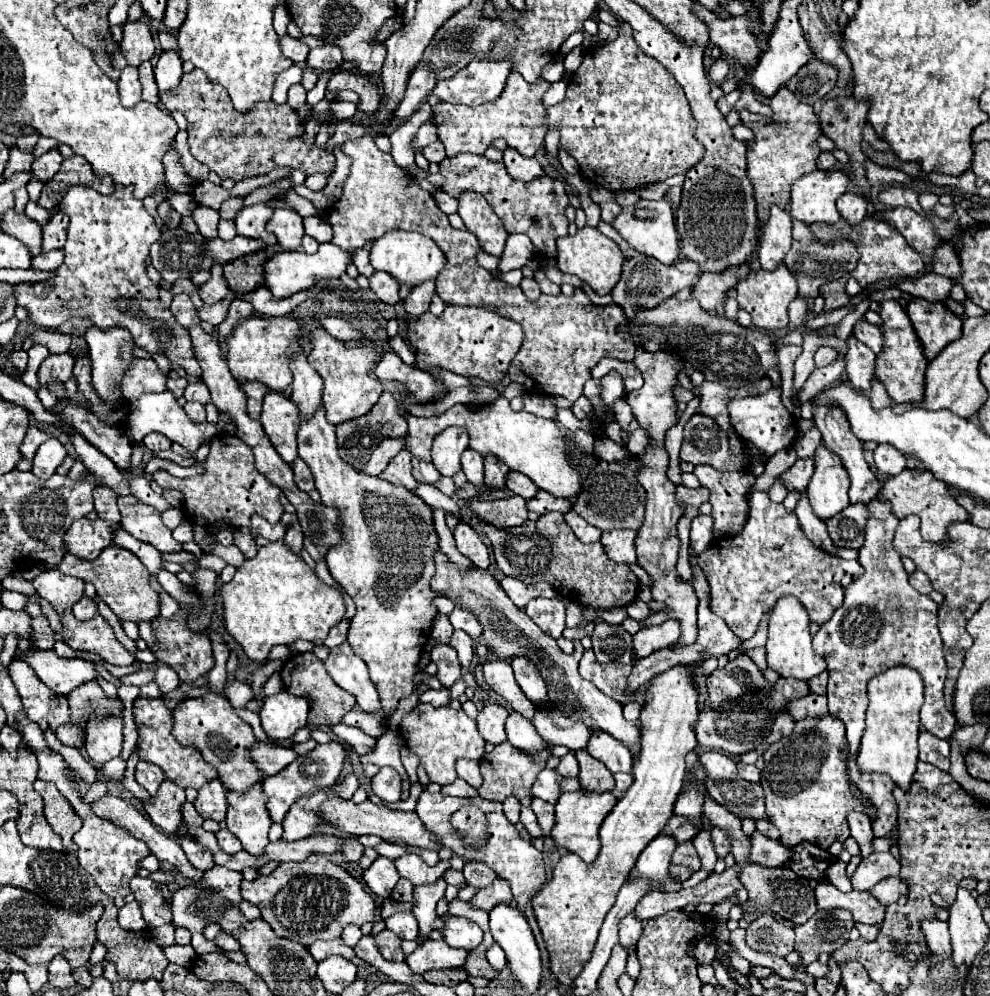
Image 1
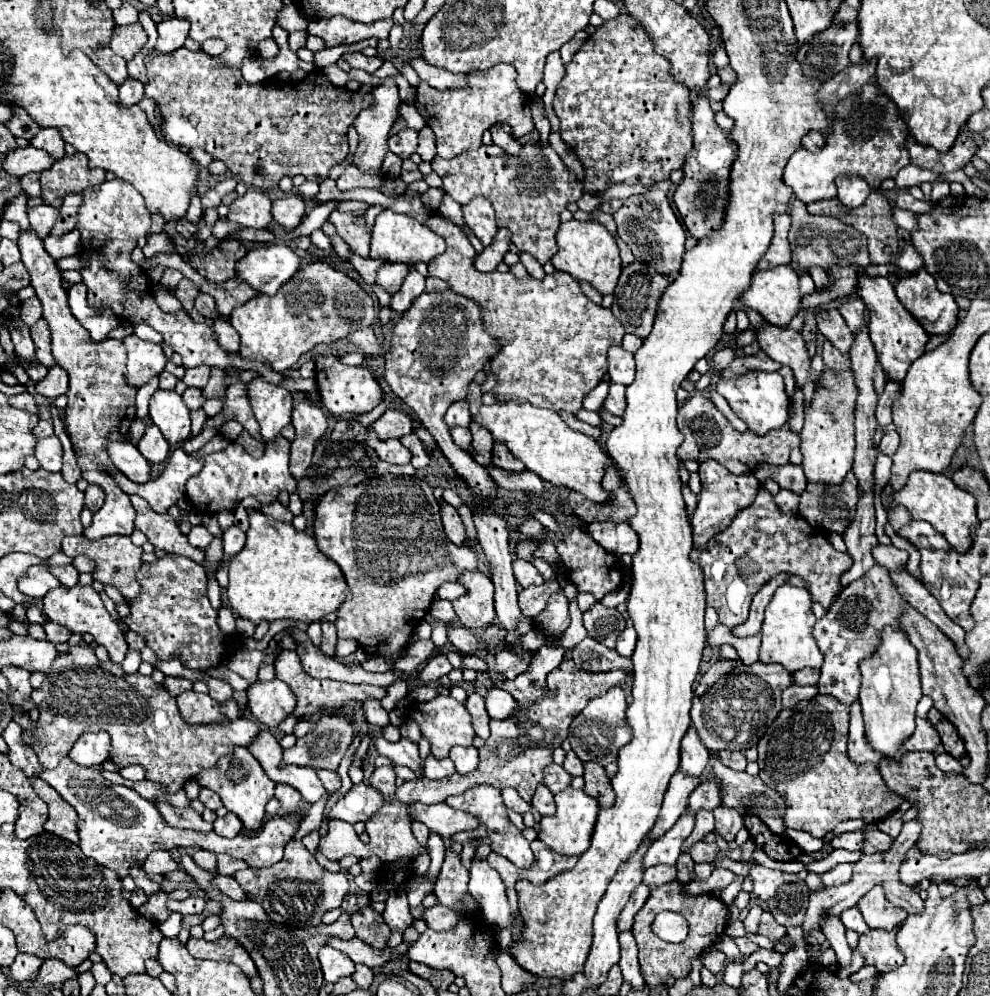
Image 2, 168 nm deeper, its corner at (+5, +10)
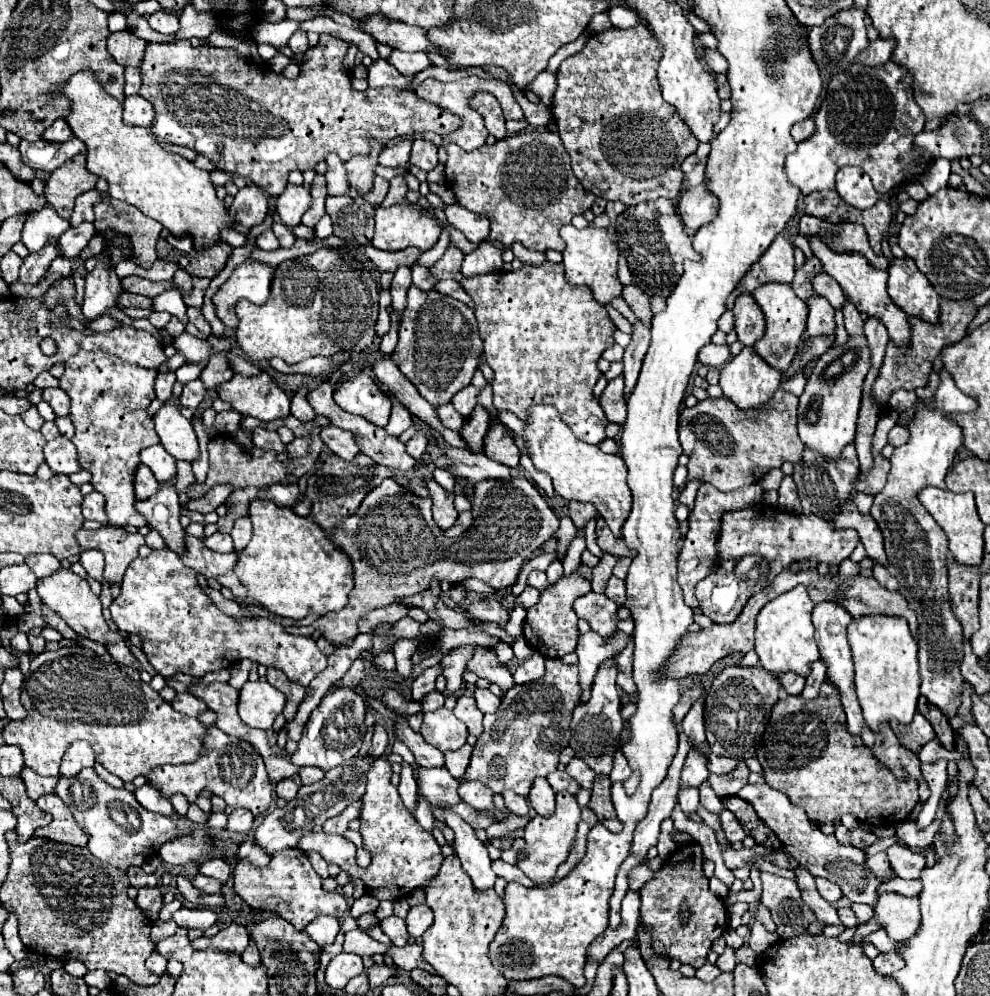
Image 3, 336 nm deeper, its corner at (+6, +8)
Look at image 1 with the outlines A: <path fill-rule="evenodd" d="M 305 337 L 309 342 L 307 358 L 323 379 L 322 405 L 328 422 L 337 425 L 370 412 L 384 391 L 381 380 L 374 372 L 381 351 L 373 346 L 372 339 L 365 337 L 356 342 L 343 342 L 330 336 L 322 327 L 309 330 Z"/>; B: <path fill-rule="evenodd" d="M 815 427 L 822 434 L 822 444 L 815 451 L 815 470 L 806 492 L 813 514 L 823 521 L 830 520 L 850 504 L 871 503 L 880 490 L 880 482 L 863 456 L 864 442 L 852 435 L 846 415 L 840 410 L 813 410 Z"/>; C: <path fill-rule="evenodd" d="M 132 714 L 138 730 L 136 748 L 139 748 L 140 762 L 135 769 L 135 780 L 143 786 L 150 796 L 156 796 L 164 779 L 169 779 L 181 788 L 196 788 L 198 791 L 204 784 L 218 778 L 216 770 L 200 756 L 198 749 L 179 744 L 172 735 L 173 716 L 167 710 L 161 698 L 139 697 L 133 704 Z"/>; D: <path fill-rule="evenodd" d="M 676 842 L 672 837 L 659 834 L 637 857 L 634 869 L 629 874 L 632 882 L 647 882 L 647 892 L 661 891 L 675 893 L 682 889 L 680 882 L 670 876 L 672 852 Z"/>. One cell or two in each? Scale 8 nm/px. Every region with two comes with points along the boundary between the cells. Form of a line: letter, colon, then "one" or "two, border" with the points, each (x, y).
A: one
B: two, border (822, 442), (828, 450), (837, 456), (848, 475), (849, 487), (847, 495), (850, 503)
C: two, border (140, 761), (146, 760), (154, 763), (162, 771), (164, 778)
D: one

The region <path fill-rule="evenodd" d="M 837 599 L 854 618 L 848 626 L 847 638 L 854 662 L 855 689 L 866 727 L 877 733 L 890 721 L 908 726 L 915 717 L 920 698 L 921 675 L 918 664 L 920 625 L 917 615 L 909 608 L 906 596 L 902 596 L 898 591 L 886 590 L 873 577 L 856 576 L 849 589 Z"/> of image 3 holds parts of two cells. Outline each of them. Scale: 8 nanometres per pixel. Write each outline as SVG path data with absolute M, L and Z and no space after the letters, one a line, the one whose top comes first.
M856 576L849 589L837 598L854 619L882 615L907 620L915 641L920 641L917 615L908 606L906 596L898 591L886 590L875 578Z
M882 615L853 619L847 638L854 662L855 689L866 727L877 733L890 721L905 726L911 724L920 698L921 675L918 641L914 640L907 620Z

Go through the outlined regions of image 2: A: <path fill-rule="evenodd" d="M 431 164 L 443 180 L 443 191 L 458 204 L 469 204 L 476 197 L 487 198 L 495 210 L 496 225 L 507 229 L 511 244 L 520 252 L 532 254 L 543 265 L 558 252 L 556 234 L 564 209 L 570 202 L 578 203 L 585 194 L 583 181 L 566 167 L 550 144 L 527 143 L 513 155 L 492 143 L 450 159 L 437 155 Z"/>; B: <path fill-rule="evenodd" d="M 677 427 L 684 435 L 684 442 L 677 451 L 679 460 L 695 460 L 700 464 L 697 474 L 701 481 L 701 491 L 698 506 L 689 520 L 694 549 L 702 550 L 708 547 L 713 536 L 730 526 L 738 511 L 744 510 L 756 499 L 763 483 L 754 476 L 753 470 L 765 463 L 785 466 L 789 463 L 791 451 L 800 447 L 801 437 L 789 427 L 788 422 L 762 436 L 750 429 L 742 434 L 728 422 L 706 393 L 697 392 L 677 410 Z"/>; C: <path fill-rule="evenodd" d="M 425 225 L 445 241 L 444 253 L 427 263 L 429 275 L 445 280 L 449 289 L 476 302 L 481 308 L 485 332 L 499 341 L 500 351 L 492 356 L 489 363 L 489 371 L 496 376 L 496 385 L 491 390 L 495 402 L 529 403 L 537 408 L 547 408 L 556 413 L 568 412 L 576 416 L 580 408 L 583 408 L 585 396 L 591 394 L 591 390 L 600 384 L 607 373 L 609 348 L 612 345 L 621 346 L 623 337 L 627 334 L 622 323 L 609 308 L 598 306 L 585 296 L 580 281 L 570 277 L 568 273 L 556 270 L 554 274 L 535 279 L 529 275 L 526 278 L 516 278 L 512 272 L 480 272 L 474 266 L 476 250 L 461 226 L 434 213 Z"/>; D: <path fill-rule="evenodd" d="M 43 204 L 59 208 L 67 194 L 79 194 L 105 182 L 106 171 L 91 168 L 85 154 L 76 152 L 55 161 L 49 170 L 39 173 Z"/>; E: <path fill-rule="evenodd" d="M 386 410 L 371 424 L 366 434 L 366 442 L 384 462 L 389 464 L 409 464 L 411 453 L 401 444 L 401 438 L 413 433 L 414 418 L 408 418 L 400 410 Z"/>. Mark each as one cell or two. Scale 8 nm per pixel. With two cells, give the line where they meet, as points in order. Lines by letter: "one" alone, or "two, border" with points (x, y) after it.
A: one
B: two, border (699, 462), (714, 460), (731, 473), (752, 473)
C: one
D: one
E: two, border (370, 428), (382, 439), (388, 437), (398, 437), (400, 439)

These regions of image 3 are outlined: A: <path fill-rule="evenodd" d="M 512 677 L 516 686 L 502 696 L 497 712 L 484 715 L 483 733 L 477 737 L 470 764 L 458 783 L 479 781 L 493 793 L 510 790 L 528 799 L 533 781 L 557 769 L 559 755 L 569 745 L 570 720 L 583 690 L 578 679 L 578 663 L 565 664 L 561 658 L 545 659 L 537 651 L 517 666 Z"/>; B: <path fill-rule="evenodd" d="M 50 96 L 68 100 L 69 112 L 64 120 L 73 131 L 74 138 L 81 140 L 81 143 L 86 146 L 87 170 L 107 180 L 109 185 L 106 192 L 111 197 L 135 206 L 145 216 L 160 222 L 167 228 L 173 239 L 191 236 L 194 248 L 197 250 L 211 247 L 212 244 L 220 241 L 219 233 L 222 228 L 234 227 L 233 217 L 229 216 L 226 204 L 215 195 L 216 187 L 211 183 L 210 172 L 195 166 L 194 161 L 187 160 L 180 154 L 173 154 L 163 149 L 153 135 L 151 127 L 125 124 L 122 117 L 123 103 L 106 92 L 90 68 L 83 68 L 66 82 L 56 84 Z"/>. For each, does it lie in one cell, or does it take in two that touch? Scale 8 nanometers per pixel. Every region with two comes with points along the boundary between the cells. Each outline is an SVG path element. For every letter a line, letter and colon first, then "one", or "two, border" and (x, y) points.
A: two, border (546, 659), (544, 674), (539, 679), (516, 685)
B: one

